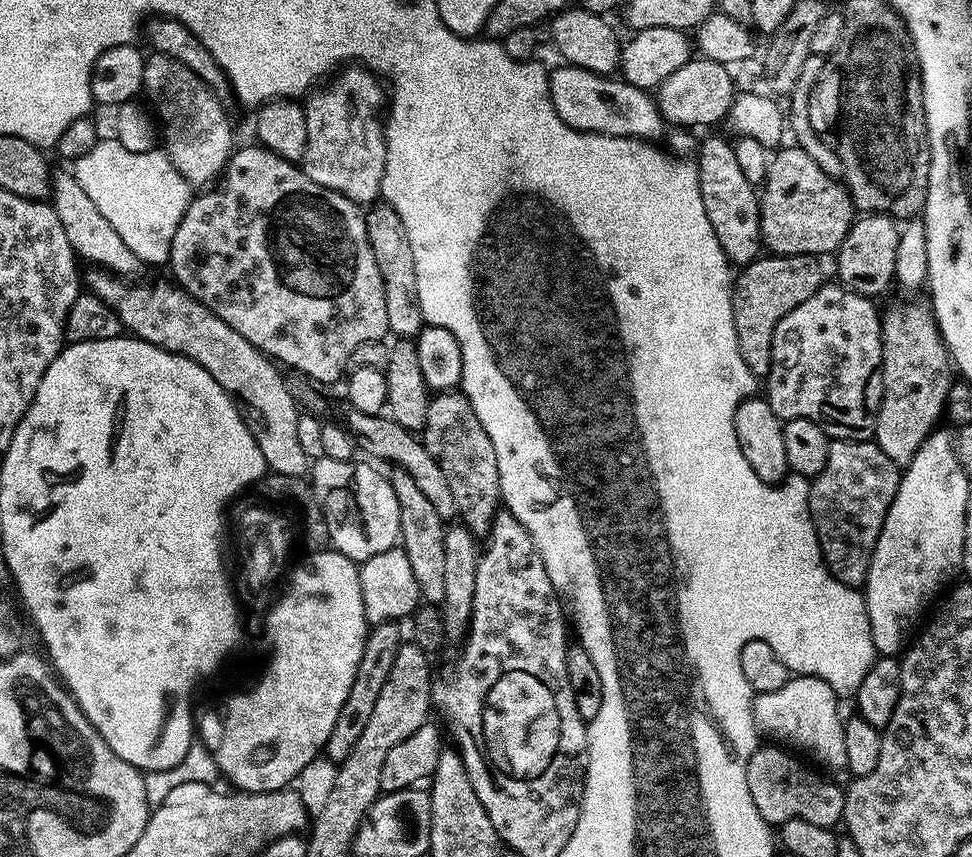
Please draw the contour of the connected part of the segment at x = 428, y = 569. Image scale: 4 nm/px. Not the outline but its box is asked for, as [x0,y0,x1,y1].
[387,467,446,606]

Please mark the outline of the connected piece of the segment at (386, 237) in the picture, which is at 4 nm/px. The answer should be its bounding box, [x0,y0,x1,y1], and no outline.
[366,202,425,338]

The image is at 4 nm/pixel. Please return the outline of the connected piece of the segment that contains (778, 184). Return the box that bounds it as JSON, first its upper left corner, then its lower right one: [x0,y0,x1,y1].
[758,147,854,258]

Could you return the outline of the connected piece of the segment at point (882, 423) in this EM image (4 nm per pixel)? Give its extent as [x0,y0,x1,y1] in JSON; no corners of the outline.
[874,304,954,466]

